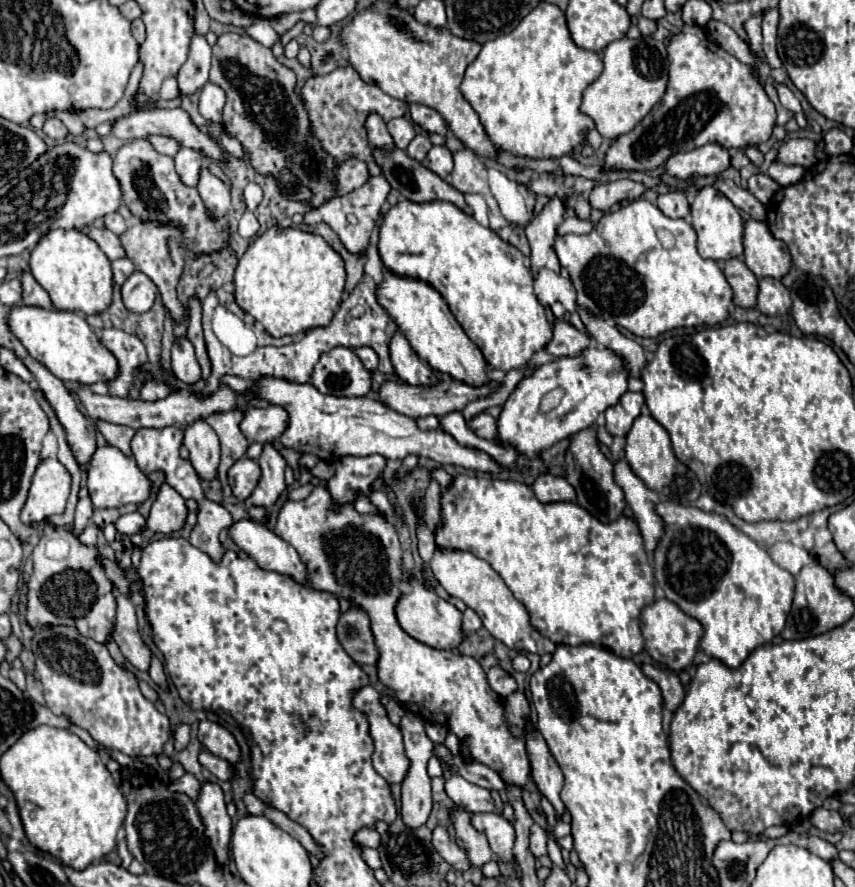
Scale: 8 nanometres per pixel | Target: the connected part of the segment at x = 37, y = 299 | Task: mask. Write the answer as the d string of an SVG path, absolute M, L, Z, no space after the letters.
M22 272L18 278L22 282L22 300L24 300L26 306L38 306L38 308L44 308L44 310L52 308L52 302L48 298L48 294L34 280L34 276L30 272Z

